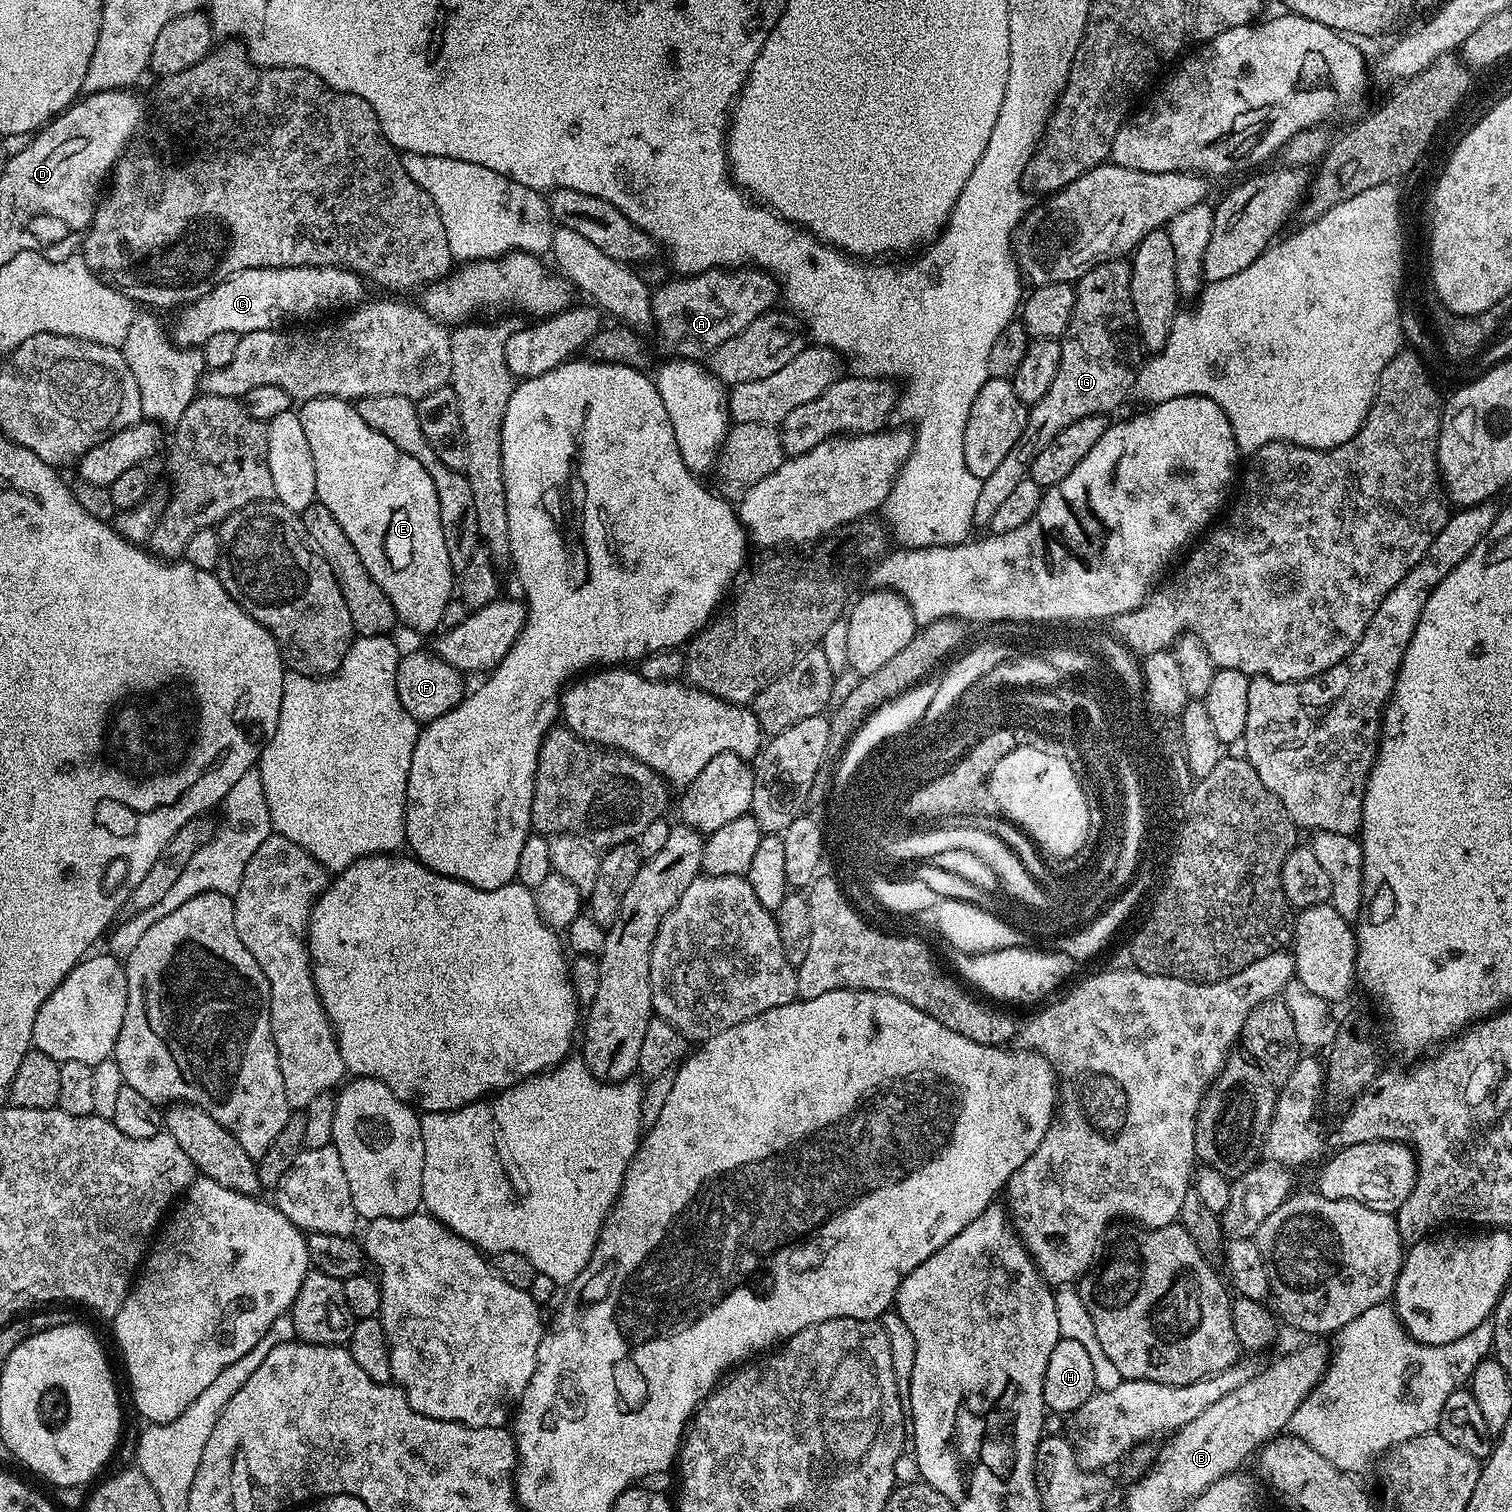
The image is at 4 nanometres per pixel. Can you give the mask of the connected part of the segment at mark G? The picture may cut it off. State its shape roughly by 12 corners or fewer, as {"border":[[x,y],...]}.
{"border":[[1131,263],[1075,281],[1050,390],[980,481],[991,525],[1070,422],[1129,399],[1142,345]]}

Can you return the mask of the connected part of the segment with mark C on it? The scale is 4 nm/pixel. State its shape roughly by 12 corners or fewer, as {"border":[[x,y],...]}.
{"border":[[255,268],[181,307],[174,340],[280,328],[365,299],[349,268]]}

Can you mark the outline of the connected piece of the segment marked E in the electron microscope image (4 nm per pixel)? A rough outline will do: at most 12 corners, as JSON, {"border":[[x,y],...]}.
{"border":[[333,396],[298,411],[318,503],[397,621],[454,599],[426,466]]}

